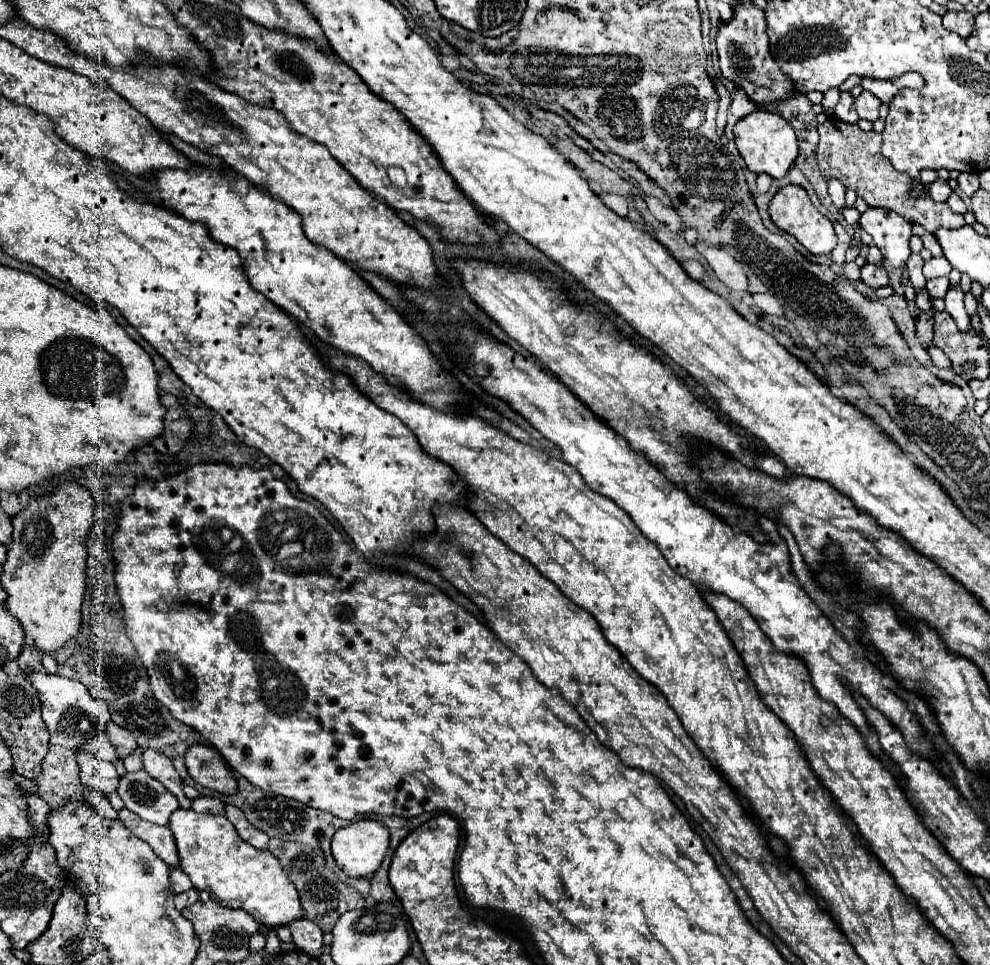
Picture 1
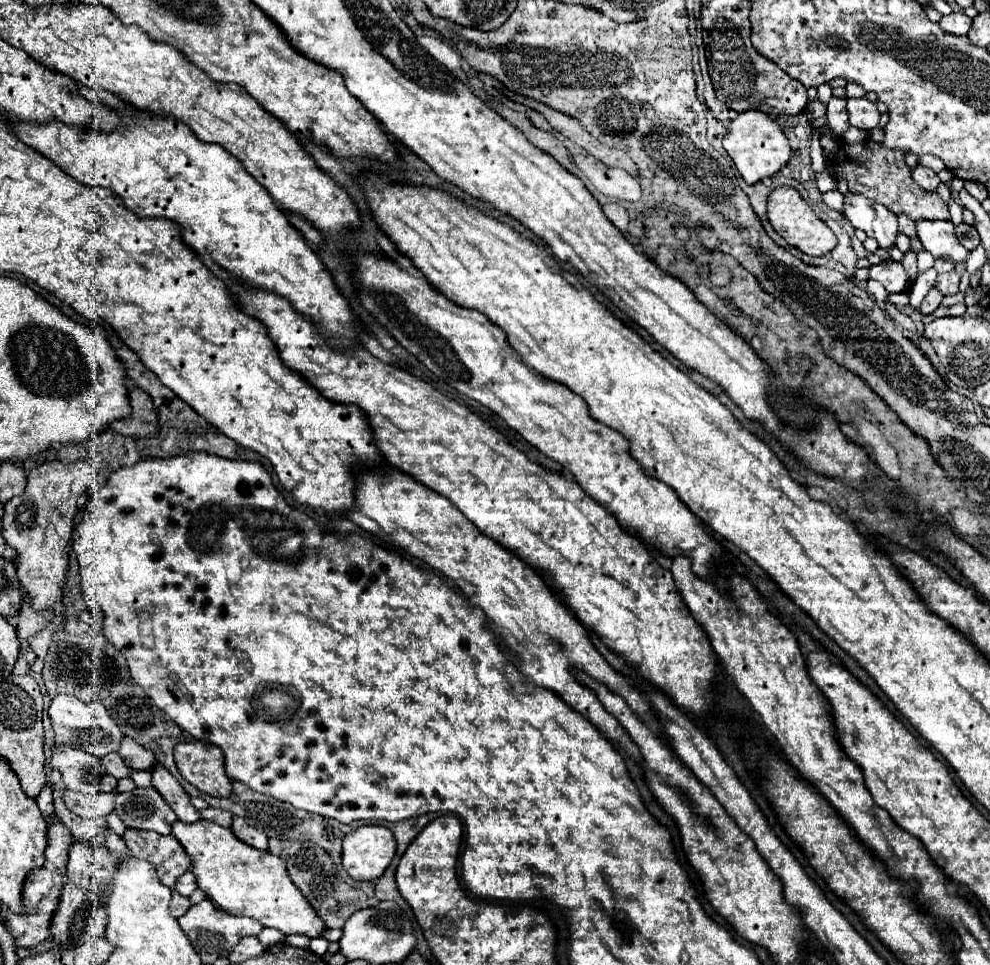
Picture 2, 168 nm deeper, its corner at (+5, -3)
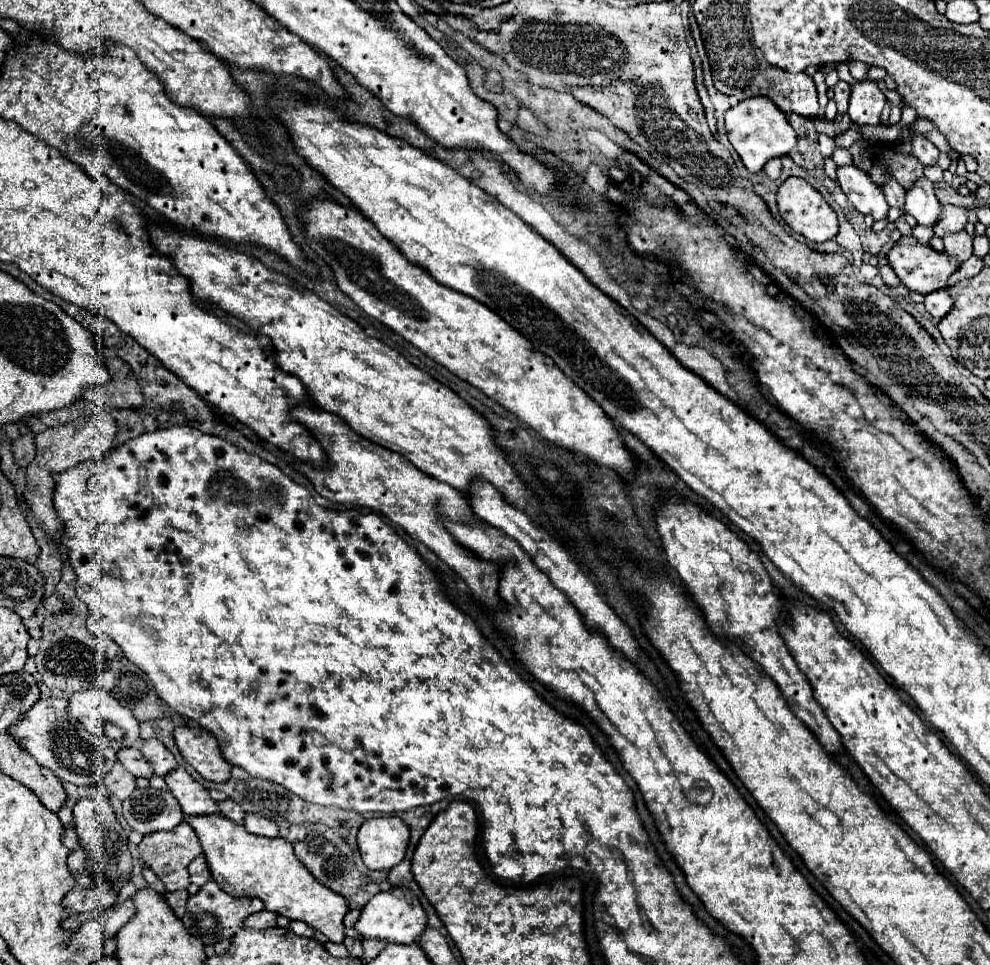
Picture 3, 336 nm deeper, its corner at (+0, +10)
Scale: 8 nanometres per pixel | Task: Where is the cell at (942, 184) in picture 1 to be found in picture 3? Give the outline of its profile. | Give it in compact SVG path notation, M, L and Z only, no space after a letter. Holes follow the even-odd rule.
M913 136L911 138L911 144L913 144L913 156L923 164L923 166L935 166L937 164L937 158L939 158L939 148L929 142L927 138L923 136Z

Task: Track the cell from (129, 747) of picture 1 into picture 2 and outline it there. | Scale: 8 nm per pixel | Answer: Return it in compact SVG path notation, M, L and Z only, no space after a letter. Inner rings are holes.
M132 739L122 741L120 755L122 755L122 759L126 759L128 767L132 767L134 771L152 771L158 765L154 753L146 747L134 743Z

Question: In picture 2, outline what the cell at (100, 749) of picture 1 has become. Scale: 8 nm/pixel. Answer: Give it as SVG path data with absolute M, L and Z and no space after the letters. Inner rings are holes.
M118 753L106 755L106 757L102 759L102 763L104 763L106 771L110 771L110 775L114 775L116 779L126 779L126 777L130 777L130 773L132 773L132 769L124 763L124 759L122 759Z

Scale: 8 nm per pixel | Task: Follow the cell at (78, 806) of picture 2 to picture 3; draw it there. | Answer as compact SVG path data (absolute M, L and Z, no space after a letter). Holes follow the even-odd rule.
M115 764L113 772L109 772L107 778L103 780L103 786L115 798L125 800L125 798L131 796L131 790L135 790L135 776L131 772L127 772L121 764Z

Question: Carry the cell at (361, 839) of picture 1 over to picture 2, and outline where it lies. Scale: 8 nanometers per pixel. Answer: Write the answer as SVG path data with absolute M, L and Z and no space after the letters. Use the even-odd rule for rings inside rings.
M382 825L360 827L342 843L342 863L356 881L376 881L384 875L396 853L396 839Z

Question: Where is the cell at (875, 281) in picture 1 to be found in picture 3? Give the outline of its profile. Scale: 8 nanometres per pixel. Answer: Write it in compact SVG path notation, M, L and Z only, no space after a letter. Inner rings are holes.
M903 236L889 250L887 264L909 290L919 294L947 288L947 278L957 270L957 262L945 252L937 254L931 246L923 246L911 236Z

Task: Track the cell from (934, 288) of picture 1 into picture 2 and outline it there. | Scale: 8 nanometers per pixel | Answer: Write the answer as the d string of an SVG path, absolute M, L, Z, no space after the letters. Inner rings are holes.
M932 287L930 293L924 297L922 305L918 307L918 313L920 313L920 315L932 315L932 313L938 309L940 301L942 301L942 293L940 293L936 287Z

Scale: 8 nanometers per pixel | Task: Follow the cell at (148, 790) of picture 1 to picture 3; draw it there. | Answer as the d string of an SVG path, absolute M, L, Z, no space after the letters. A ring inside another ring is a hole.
M153 786L135 788L133 794L123 800L123 816L127 824L143 836L157 830L173 830L183 822L177 798L171 792Z

